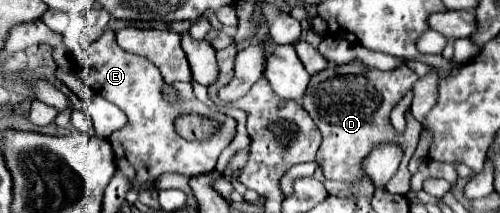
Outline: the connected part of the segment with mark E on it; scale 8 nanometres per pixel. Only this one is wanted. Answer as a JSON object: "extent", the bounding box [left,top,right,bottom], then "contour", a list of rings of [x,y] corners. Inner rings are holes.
{"extent":[72,30,238,188],"contour":[[[106,30],[100,40],[90,44],[86,50],[78,50],[72,54],[75,62],[74,70],[82,69],[81,77],[86,78],[86,84],[94,94],[102,94],[102,98],[114,102],[126,116],[128,124],[122,130],[110,134],[108,142],[112,144],[112,154],[116,168],[128,178],[130,188],[156,188],[156,182],[162,174],[182,174],[182,176],[198,176],[214,170],[220,152],[232,142],[236,134],[238,122],[220,112],[212,112],[208,106],[202,106],[194,96],[192,86],[186,82],[174,82],[174,90],[178,92],[178,100],[166,100],[162,88],[166,86],[160,70],[142,56],[124,52],[114,38],[112,30]],[[180,114],[204,114],[210,118],[218,118],[222,122],[222,132],[204,142],[188,142],[180,138],[172,122]]]}

